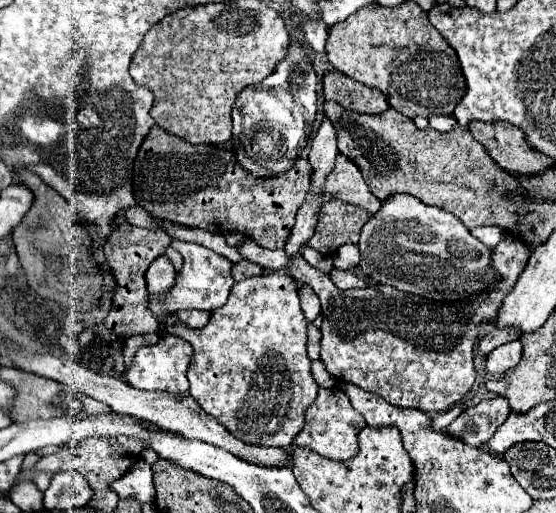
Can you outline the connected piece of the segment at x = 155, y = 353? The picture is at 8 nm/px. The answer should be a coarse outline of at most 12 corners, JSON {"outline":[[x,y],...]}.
{"outline":[[167,332],[125,370],[137,390],[189,396],[193,348]]}

